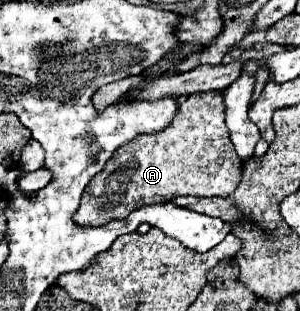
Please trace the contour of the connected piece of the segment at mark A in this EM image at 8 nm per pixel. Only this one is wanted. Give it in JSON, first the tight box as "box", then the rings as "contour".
{"box":[73,91,243,227],"contour":[[[221,91],[193,93],[181,101],[179,115],[173,119],[171,127],[155,135],[141,135],[141,137],[137,135],[131,143],[119,147],[111,155],[105,167],[85,187],[81,205],[77,213],[73,215],[73,223],[77,223],[79,227],[101,227],[113,219],[125,219],[131,211],[139,207],[167,203],[177,195],[229,197],[241,181],[241,167],[243,167],[243,161],[237,157],[235,147],[229,139],[229,129],[225,125],[223,93]]]}

